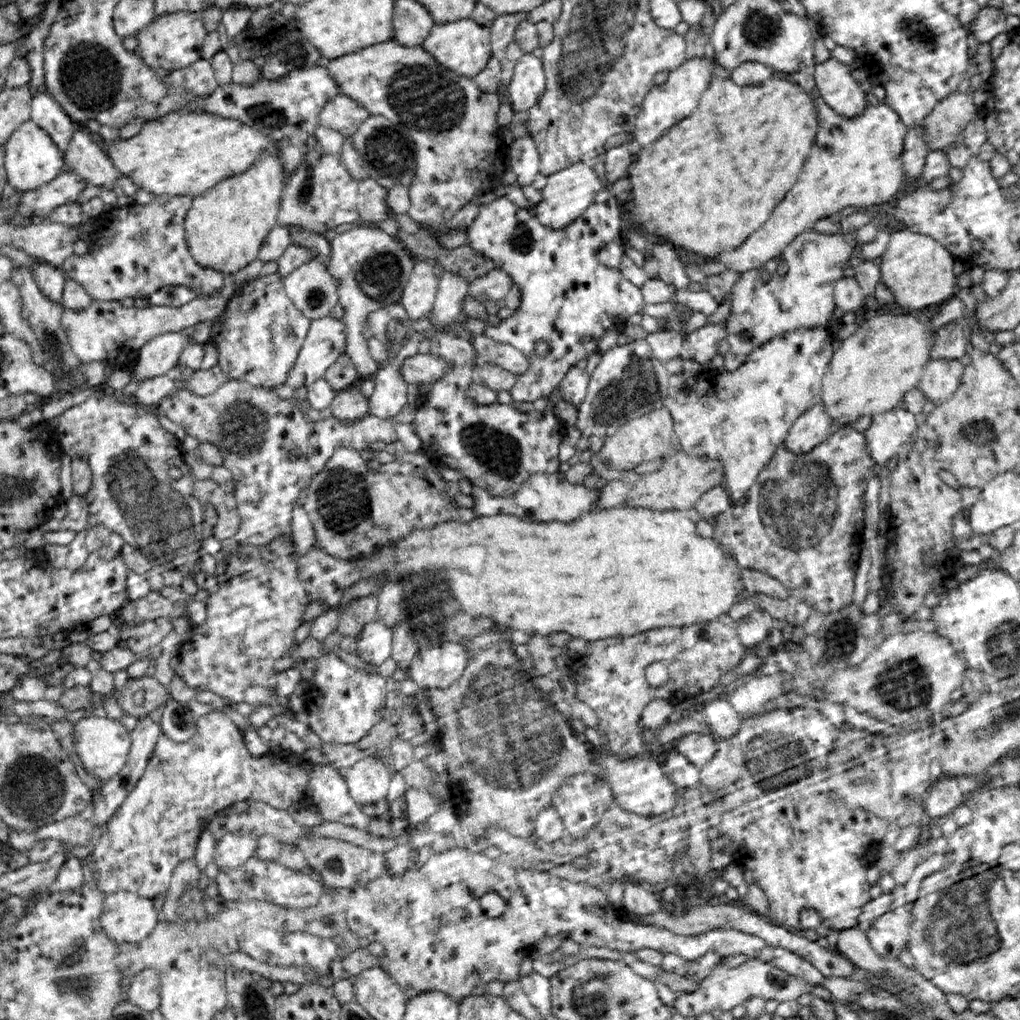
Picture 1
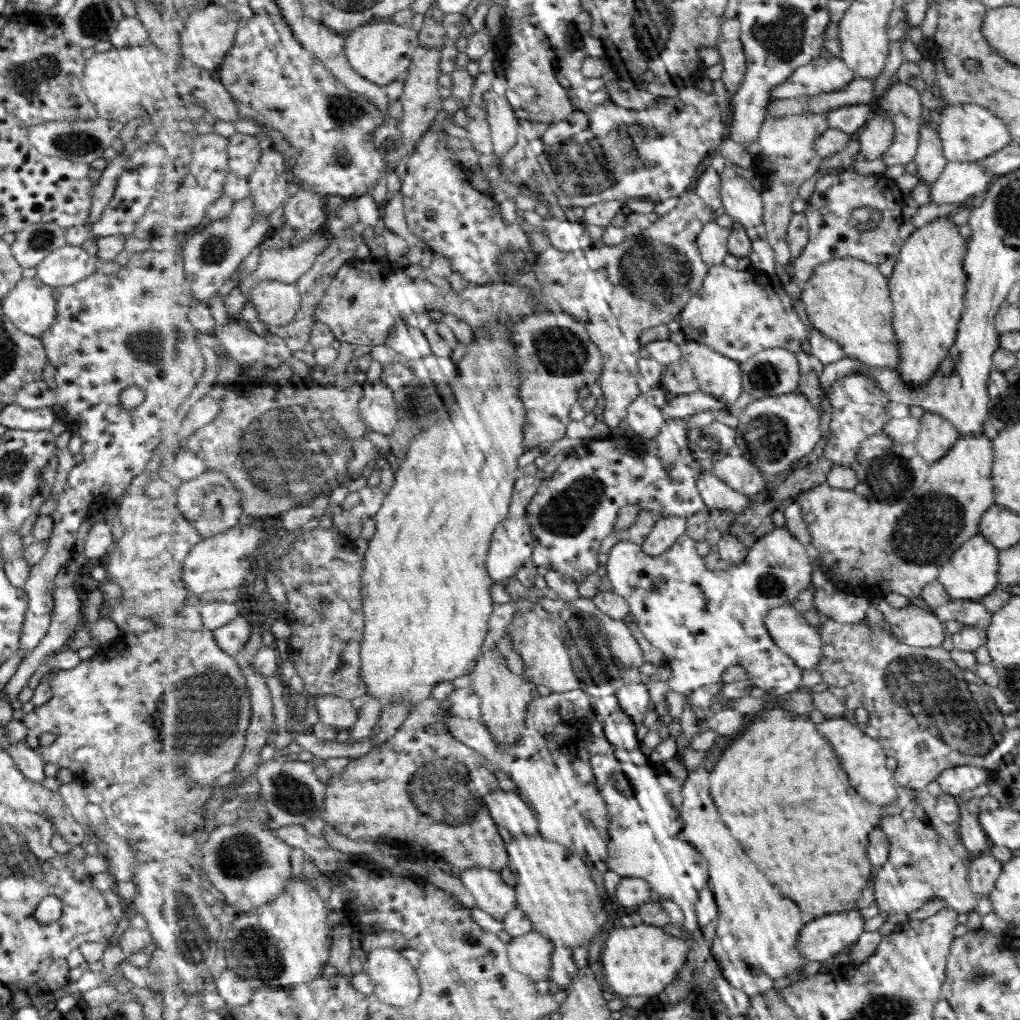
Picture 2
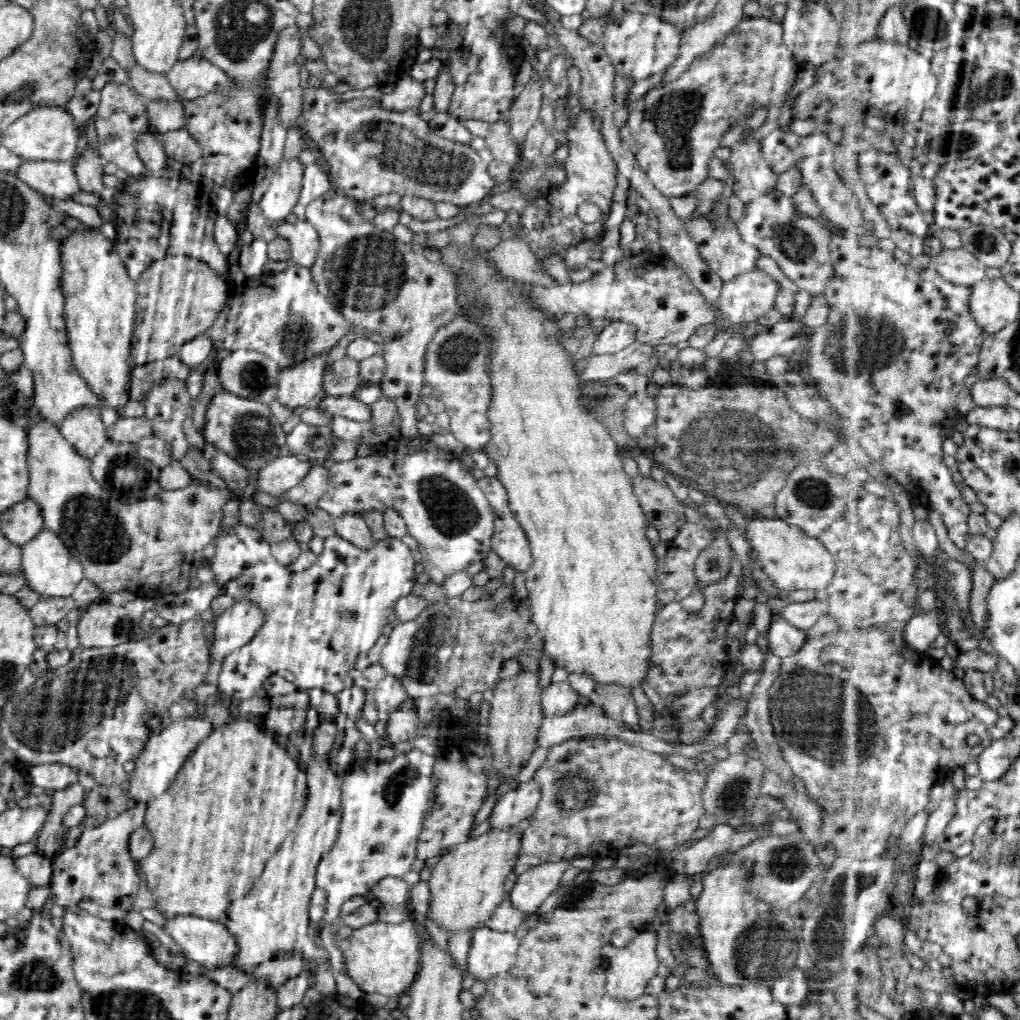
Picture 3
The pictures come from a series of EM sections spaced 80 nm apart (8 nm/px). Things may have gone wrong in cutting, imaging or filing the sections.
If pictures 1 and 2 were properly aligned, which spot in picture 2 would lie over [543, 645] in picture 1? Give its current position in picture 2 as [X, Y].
[371, 509]

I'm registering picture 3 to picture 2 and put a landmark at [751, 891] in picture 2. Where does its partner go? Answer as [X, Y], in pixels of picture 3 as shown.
[268, 891]

